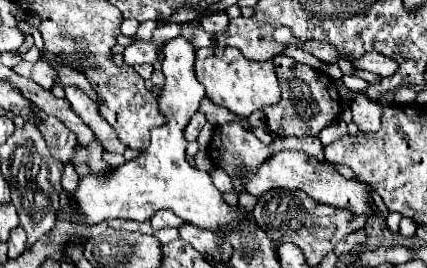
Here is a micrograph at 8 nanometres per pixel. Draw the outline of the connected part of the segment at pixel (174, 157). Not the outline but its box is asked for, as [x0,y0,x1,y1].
[73,37,251,235]

